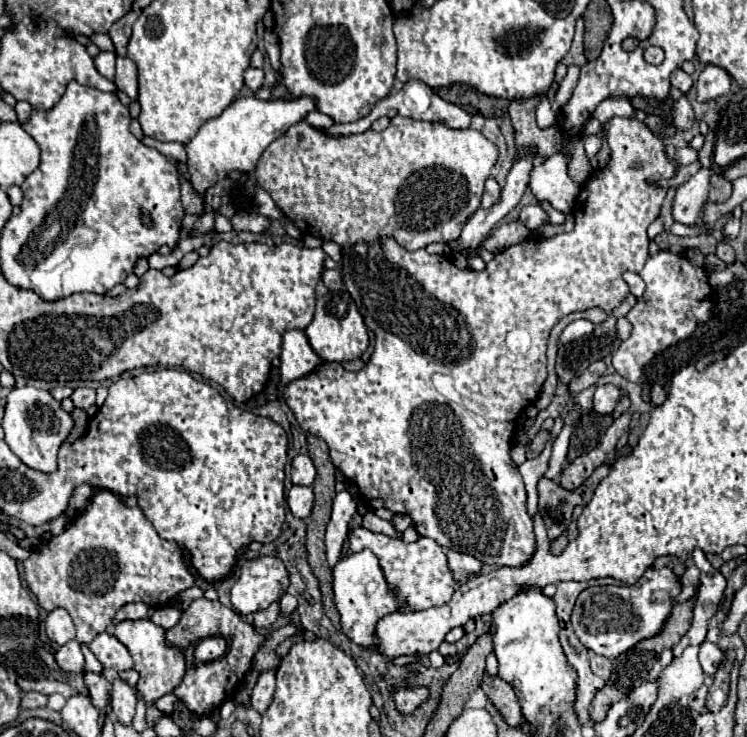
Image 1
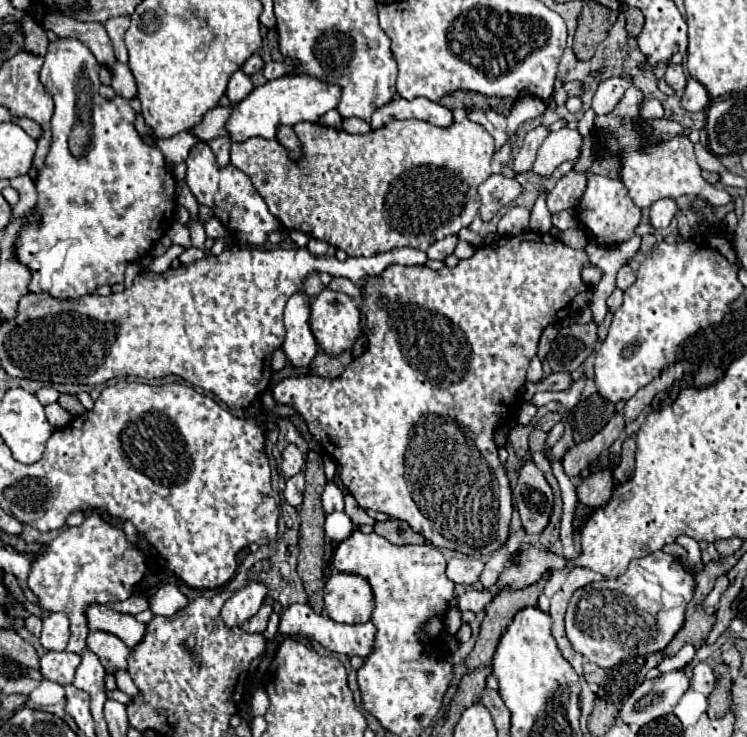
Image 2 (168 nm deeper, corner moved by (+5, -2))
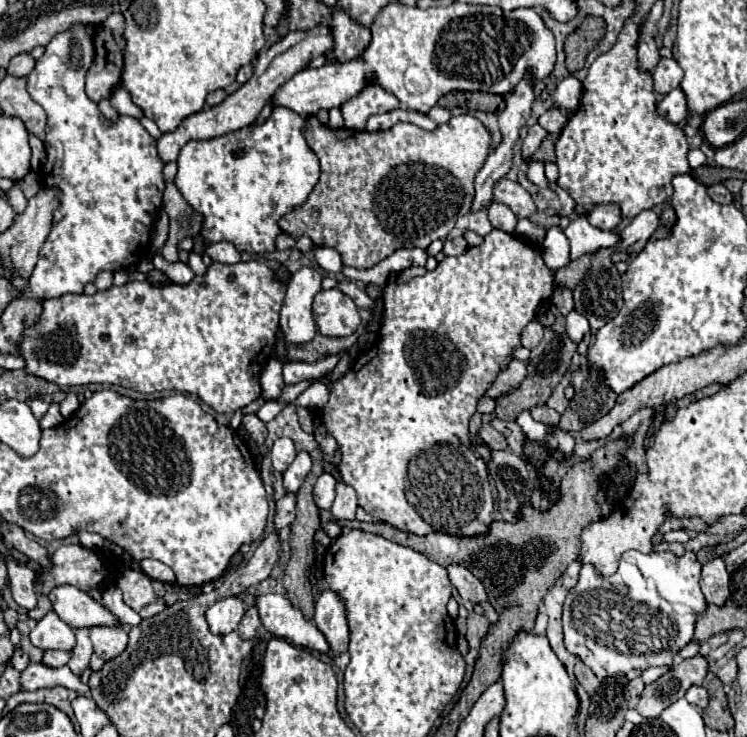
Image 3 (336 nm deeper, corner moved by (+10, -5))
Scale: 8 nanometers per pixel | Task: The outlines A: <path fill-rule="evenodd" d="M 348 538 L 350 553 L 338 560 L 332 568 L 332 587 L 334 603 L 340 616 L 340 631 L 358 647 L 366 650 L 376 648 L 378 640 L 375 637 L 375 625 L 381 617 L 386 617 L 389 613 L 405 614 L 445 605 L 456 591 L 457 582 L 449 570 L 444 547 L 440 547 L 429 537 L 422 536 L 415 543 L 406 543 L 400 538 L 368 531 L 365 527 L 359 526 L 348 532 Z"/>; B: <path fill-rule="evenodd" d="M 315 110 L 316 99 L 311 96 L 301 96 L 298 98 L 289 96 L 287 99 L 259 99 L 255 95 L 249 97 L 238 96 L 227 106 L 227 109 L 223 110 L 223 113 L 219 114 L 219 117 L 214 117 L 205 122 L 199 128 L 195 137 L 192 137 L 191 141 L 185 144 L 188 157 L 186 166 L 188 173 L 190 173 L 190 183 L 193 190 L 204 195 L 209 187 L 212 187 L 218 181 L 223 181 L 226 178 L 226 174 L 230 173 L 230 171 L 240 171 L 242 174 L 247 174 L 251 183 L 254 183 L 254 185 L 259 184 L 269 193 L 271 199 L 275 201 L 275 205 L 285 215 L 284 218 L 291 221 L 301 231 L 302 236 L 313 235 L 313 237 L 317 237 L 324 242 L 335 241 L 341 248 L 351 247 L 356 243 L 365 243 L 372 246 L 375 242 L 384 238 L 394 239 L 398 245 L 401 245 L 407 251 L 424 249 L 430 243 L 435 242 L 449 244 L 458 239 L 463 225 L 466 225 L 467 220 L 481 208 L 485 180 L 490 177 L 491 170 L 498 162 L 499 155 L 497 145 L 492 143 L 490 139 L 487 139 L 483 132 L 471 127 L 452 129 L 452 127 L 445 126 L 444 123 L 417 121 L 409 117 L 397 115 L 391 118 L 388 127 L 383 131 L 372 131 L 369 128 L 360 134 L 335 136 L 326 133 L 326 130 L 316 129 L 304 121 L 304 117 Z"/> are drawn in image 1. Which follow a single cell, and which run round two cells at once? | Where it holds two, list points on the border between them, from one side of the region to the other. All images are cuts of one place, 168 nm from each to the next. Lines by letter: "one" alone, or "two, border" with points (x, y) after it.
A: two, border (350, 553), (364, 548), (372, 552), (390, 590), (402, 601), (397, 611)
B: two, border (303, 120), (301, 119), (292, 124), (261, 154), (254, 167), (245, 173)

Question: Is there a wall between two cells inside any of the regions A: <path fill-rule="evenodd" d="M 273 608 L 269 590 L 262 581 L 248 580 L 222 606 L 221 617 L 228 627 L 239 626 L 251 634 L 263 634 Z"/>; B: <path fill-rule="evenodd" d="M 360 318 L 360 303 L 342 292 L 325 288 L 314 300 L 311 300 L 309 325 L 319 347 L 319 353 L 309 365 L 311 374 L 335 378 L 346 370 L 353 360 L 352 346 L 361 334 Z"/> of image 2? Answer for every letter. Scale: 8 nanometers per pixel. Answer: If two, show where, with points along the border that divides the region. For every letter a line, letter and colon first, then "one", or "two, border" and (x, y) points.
A: two, border (269, 600), (265, 601), (252, 616), (239, 626)
B: two, border (319, 350), (321, 349), (330, 356), (336, 356), (346, 350), (350, 351)

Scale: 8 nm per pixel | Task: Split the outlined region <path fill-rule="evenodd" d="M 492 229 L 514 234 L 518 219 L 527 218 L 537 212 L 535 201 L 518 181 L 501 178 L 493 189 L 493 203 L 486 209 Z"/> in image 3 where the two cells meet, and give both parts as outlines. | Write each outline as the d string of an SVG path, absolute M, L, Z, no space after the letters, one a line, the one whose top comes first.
M501 178L493 189L493 201L509 206L517 219L527 218L537 212L535 201L518 181Z
M493 201L489 208L486 209L486 212L492 229L499 229L508 232L508 234L514 234L514 228L518 219L509 206Z

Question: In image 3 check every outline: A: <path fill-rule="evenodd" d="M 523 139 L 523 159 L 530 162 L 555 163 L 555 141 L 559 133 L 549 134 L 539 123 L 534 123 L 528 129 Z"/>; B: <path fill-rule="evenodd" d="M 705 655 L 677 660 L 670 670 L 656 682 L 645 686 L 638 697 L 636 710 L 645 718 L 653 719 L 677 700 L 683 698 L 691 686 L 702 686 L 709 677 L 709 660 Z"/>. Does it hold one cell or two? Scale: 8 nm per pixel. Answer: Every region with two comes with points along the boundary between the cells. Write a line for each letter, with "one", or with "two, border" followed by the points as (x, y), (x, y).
A: two, border (549, 134), (529, 156), (529, 162)
B: one

